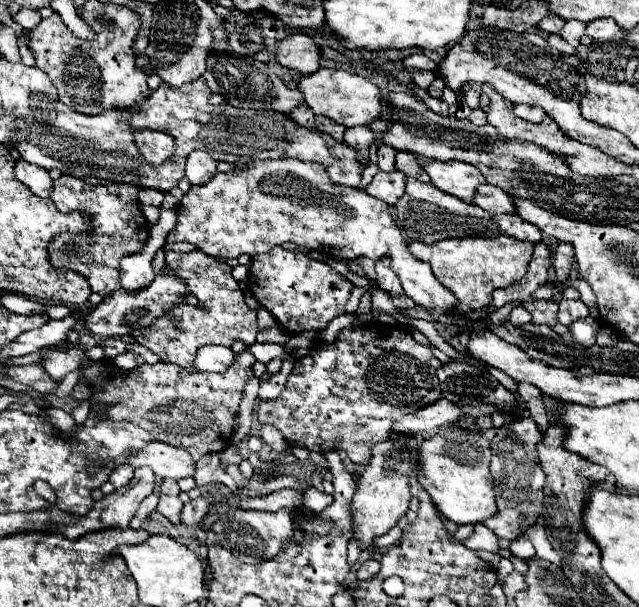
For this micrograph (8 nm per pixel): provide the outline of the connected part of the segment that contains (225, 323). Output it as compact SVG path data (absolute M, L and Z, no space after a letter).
M169 250L165 256L167 268L175 268L177 276L181 274L187 282L193 294L197 294L199 302L203 306L179 306L171 308L169 314L155 320L151 326L133 330L135 342L149 348L153 354L159 356L161 362L173 362L185 368L193 368L193 358L197 356L197 350L207 344L221 344L231 346L235 340L243 340L245 344L253 344L257 336L257 310L249 308L245 302L245 296L237 284L237 280L231 276L231 266L225 260L211 258L207 254L201 254L199 250L193 250L189 254L173 252Z

